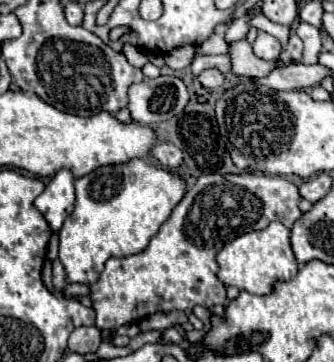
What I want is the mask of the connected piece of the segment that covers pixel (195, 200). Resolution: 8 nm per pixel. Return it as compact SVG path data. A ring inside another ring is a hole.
M205 174L197 180L193 188L189 188L183 196L183 200L175 206L171 212L169 220L161 226L161 230L151 238L149 246L141 254L133 254L127 258L109 258L105 264L105 270L101 272L99 280L91 286L91 302L93 310L97 314L95 326L99 330L117 330L123 324L129 322L139 322L141 318L147 318L157 312L171 312L171 310L193 310L193 306L201 304L205 308L225 304L225 286L217 278L217 254L221 248L235 240L241 234L253 232L253 230L263 230L271 222L281 222L283 226L291 228L295 220L301 218L299 210L301 194L299 188L281 178L281 176L267 176L267 174Z

